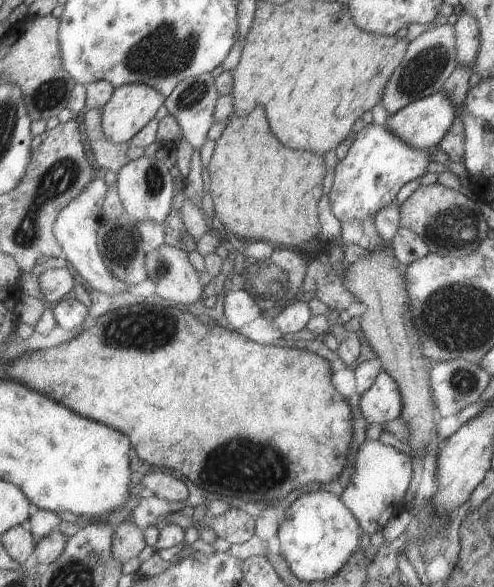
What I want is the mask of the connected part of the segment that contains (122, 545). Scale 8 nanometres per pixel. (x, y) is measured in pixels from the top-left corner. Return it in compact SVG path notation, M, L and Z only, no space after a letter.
M125 521L115 532L115 558L121 562L129 562L139 558L141 552L150 544L147 542L145 529L133 521Z

